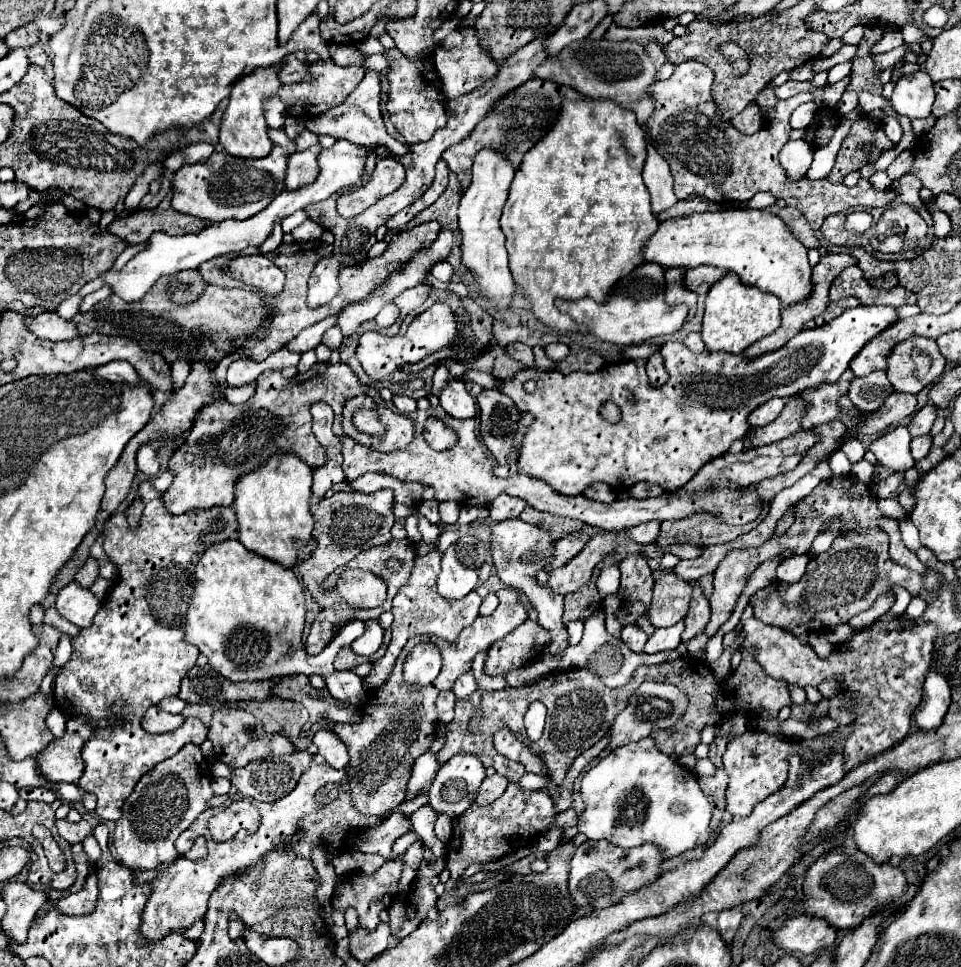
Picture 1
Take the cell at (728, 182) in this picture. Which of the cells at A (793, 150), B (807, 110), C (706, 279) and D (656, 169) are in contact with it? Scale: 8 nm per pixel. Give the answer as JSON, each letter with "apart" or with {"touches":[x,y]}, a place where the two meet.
{"A":{"touches":[783,167]},"B":{"touches":[795,109]},"C":"apart","D":{"touches":[667,164]}}

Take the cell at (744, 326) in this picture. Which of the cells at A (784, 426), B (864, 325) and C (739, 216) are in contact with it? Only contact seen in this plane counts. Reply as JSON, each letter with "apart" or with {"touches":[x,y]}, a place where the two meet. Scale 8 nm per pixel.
{"A":"apart","B":{"touches":[724,351]},"C":{"touches":[757,287]}}

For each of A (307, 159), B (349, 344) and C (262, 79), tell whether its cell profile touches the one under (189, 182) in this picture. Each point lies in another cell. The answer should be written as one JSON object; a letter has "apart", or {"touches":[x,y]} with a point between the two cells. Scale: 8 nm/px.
{"A":{"touches":[284,173]},"B":"apart","C":{"touches":[248,158]}}

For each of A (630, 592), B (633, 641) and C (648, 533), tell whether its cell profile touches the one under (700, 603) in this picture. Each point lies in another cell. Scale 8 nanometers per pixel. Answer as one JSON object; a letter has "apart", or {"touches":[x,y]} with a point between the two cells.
{"A":"apart","B":"apart","C":"apart"}

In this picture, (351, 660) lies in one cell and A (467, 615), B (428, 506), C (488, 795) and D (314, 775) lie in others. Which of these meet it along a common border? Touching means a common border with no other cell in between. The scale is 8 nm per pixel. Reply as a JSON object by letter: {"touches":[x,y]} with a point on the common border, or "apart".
{"A":{"touches":[386,646]},"B":"apart","C":"apart","D":"apart"}

